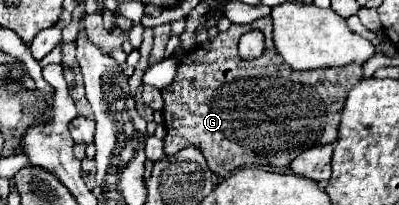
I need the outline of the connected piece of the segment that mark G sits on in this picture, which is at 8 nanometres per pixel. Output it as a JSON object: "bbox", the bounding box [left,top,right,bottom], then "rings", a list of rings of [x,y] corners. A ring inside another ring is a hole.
{"bbox":[161,18,361,178],"rings":[[[259,18],[245,26],[231,24],[231,28],[217,34],[213,42],[207,40],[191,48],[179,62],[175,84],[161,90],[167,128],[163,140],[165,154],[173,156],[181,148],[195,146],[205,156],[211,172],[227,178],[233,170],[245,166],[283,168],[309,148],[333,144],[337,140],[339,116],[347,92],[361,80],[361,66],[349,64],[347,68],[321,68],[315,72],[267,68],[275,64],[281,66],[285,62],[275,52],[271,18]],[[249,28],[257,28],[265,34],[265,52],[253,62],[245,62],[237,54],[237,42]],[[283,76],[293,82],[289,90],[287,86],[283,90]]]}

